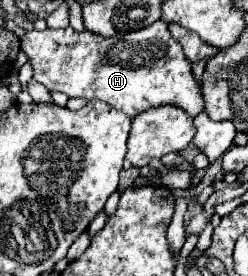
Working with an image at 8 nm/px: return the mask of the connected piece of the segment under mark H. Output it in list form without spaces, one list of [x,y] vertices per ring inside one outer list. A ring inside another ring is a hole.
[[[156,21],[138,31],[128,31],[124,35],[112,35],[112,37],[102,37],[88,29],[78,33],[72,27],[46,29],[46,31],[34,29],[34,31],[26,31],[24,37],[20,39],[20,43],[22,43],[22,51],[32,61],[34,79],[38,83],[42,83],[50,93],[62,91],[68,97],[84,97],[86,101],[100,99],[100,101],[108,103],[110,107],[116,107],[118,111],[126,113],[130,119],[152,107],[160,107],[160,105],[180,107],[190,117],[196,117],[204,109],[202,91],[192,75],[192,67],[190,67],[188,59],[184,57],[180,43],[176,43],[176,39],[172,39],[168,25],[164,25],[162,21]]]

